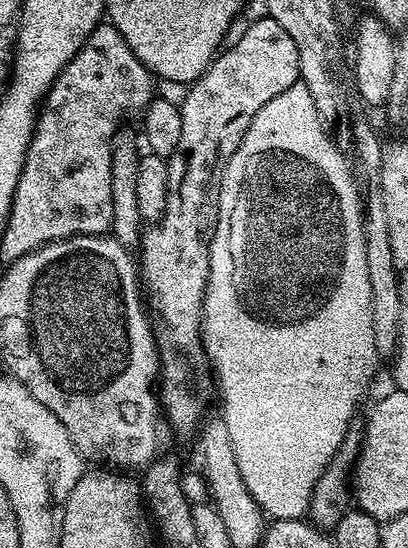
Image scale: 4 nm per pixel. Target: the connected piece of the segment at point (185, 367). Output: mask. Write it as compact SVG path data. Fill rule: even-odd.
M268 18L257 20L233 45L230 43L214 59L209 65L207 71L200 78L194 80L188 85L185 101L180 101L179 107L182 116L182 129L179 135L177 149L174 150L172 156L168 157L169 177L167 178L167 202L165 203L165 211L161 214L161 219L150 223L148 227L140 233L139 251L141 250L141 260L139 256L139 276L143 281L143 288L149 291L148 303L151 305L152 315L155 317L155 339L157 341L157 355L159 357L159 408L169 419L169 424L181 436L189 436L201 428L207 414L205 410L209 406L209 399L215 396L215 380L211 375L209 360L205 357L205 346L201 335L201 310L205 303L205 284L209 280L209 241L213 239L215 230L217 229L217 207L219 206L219 198L221 197L221 175L225 172L225 167L229 159L235 154L235 150L239 150L239 146L243 142L243 134L247 134L247 126L251 126L251 122L255 118L255 114L259 114L259 110L263 106L267 106L267 102L271 102L271 98L275 98L279 94L283 94L283 90L287 90L292 84L298 83L301 79L301 71L299 70L299 50L295 50L295 38L291 38L291 34L287 34L287 30L283 30L283 26L279 26L279 22Z

